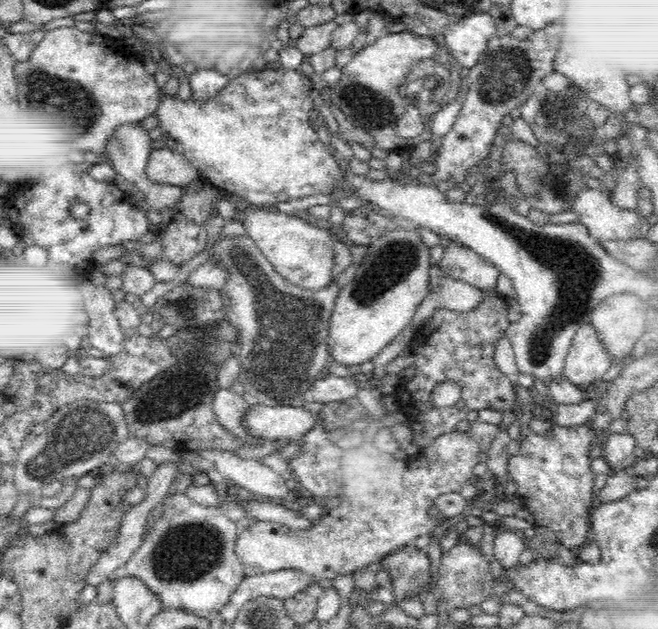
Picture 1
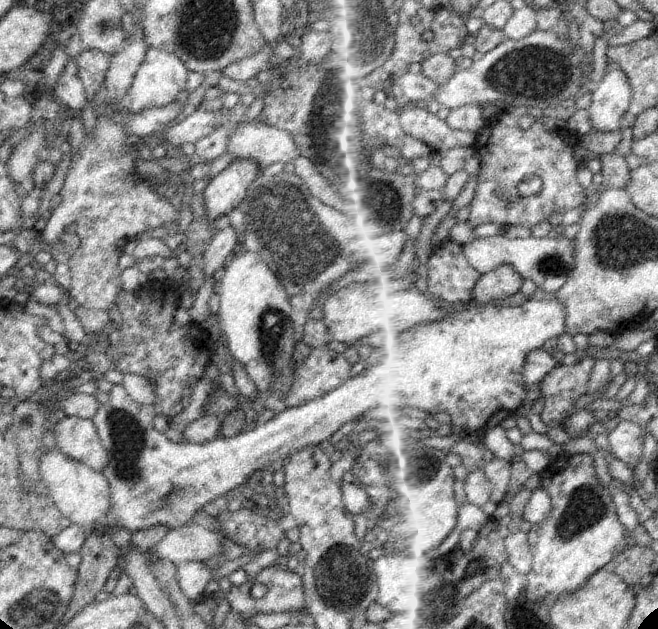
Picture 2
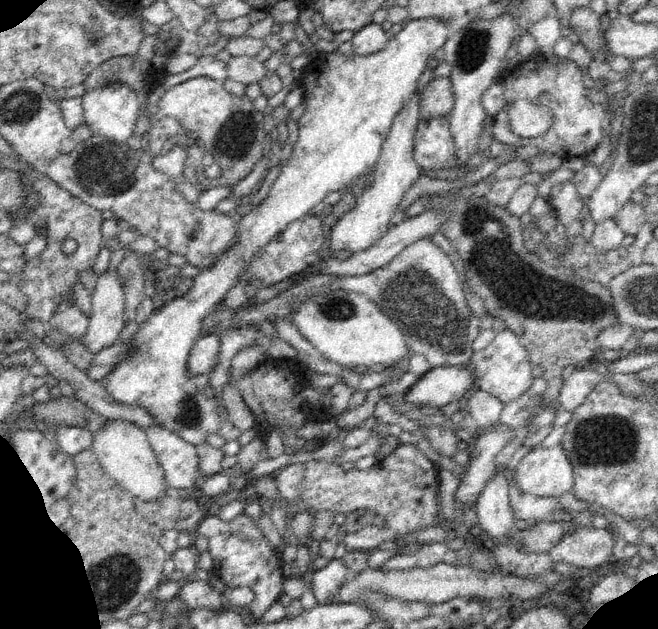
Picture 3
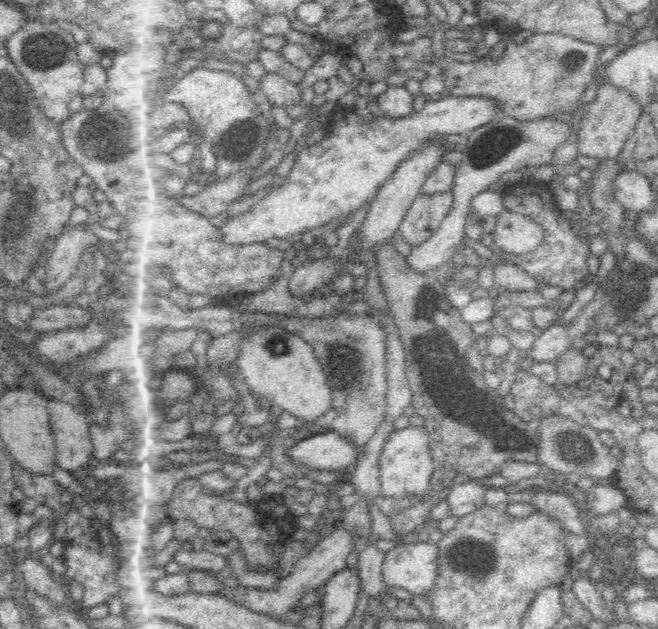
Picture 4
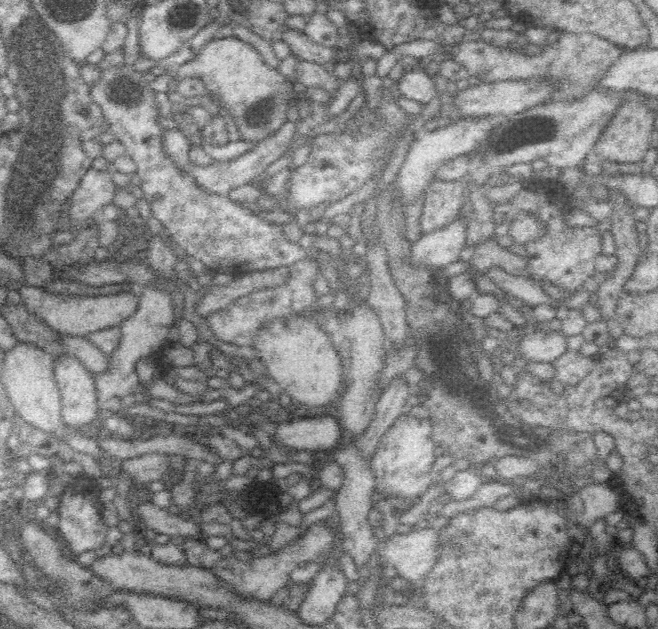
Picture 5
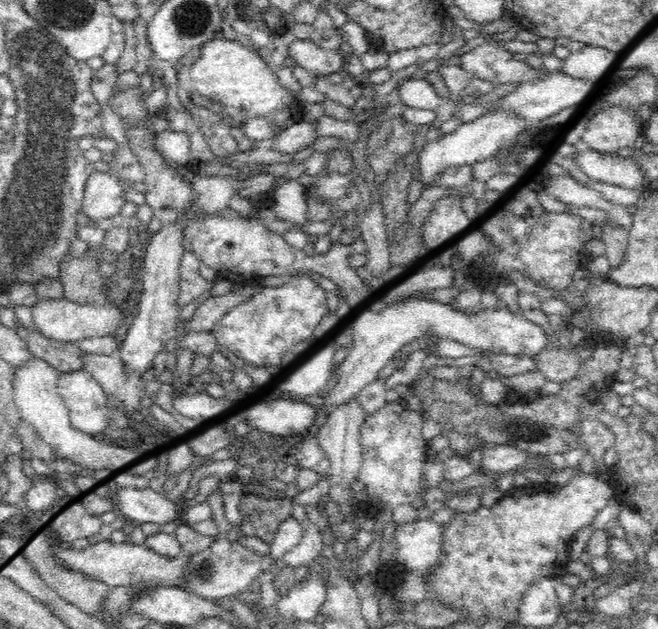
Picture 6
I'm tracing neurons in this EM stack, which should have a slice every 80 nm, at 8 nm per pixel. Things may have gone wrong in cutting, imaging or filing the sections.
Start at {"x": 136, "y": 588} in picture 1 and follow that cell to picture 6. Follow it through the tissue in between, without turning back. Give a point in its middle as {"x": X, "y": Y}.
{"x": 540, "y": 608}

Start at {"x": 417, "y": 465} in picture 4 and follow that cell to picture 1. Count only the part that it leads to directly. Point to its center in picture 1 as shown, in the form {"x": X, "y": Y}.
{"x": 228, "y": 407}

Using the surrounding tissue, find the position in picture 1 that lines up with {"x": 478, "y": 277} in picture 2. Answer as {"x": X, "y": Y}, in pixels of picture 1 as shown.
{"x": 185, "y": 185}

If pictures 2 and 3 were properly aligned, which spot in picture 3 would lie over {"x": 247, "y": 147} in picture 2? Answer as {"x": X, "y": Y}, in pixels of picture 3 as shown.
{"x": 499, "y": 374}

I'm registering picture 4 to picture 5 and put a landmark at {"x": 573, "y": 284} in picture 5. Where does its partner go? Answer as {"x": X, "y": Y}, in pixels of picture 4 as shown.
{"x": 561, "y": 285}

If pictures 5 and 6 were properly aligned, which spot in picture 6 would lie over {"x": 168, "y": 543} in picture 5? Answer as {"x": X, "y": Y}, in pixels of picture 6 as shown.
{"x": 159, "y": 532}

